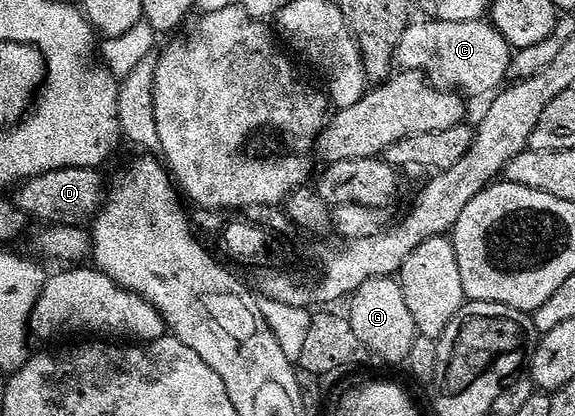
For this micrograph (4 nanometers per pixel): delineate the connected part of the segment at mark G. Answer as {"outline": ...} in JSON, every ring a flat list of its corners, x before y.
{"outline":[[370,278,365,280,350,295,351,307,345,310,345,317,357,335,357,340,372,355,384,358,387,362,402,363,406,359,417,331,413,324,413,316,409,316,409,307,405,305,405,296,401,292,398,281,390,278]]}

